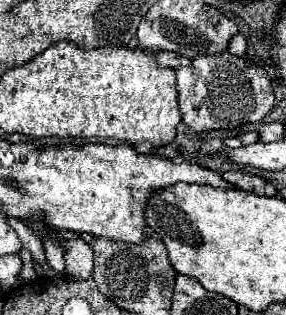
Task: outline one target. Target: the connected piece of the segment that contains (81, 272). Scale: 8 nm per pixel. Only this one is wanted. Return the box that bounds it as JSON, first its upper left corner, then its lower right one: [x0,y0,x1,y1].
[66,240,92,280]

